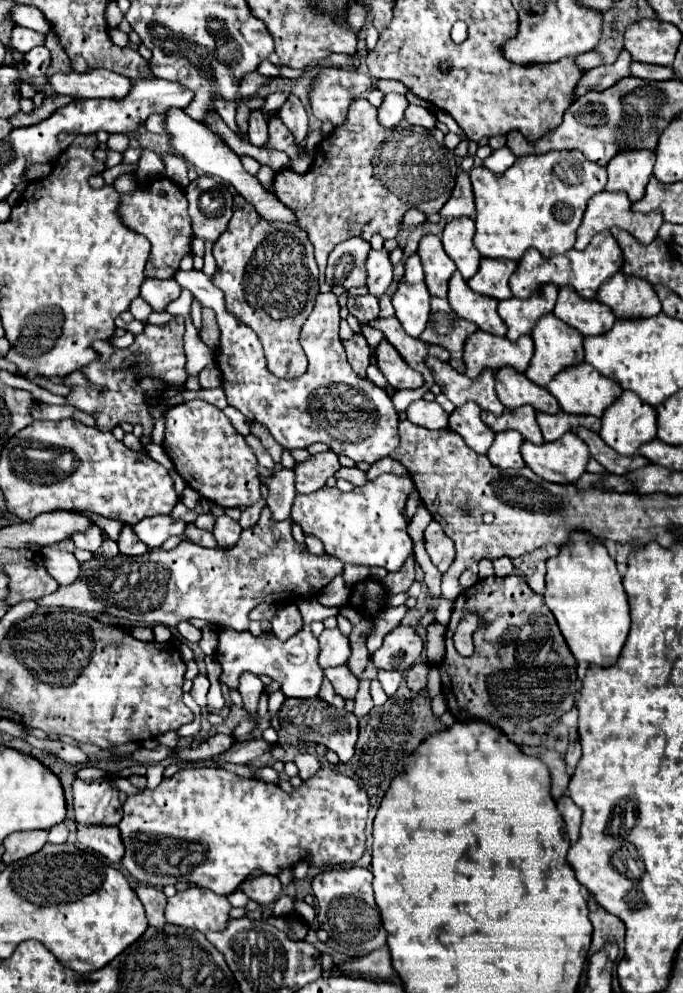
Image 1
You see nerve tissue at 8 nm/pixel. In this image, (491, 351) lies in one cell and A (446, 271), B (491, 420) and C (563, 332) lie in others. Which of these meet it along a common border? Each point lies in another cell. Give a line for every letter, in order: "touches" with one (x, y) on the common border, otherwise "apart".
A: apart
B: apart
C: touches (533, 351)

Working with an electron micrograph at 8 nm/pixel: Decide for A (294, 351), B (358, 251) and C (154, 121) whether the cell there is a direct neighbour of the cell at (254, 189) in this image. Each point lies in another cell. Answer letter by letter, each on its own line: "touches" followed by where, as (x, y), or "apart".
A: touches (259, 214)
B: apart
C: touches (164, 124)

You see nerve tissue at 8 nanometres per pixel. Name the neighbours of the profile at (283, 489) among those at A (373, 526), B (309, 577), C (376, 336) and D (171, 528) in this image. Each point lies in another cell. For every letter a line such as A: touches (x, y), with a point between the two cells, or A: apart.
A: touches (291, 505)
B: touches (272, 515)
C: apart
D: apart

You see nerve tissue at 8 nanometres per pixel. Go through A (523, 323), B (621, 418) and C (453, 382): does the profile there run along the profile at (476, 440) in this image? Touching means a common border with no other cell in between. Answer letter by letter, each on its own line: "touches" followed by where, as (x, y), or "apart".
A: apart
B: apart
C: touches (468, 402)

